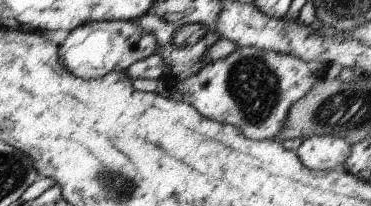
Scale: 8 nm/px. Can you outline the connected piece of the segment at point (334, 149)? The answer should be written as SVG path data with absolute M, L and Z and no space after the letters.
M313 136L297 149L302 164L310 170L336 170L344 164L351 146L344 139L333 136Z

